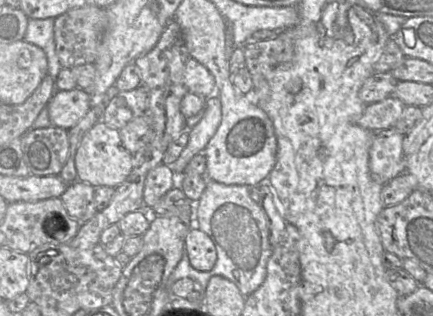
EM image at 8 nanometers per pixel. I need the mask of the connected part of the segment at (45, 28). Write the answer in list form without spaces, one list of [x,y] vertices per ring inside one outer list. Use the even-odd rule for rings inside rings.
[[[29,19],[23,40],[40,47],[47,58],[48,75],[56,78],[62,69],[55,52],[54,19]]]

